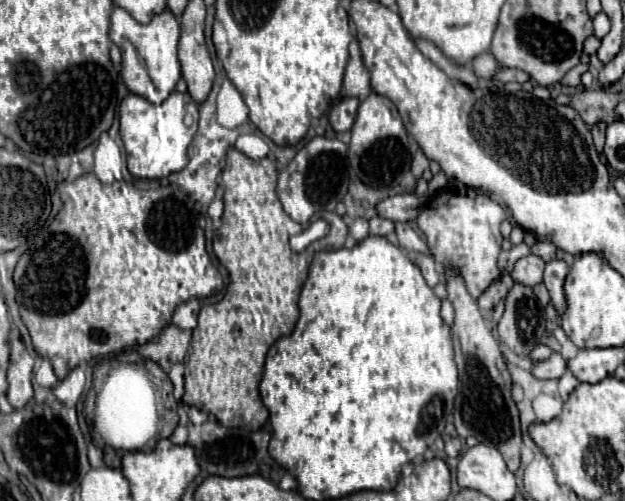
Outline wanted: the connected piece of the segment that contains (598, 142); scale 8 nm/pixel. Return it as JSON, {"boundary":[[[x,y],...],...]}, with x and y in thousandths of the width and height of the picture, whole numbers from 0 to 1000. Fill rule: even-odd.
{"boundary":[[[962,244],[962,248],[952,248],[949,255],[946,255],[946,267],[949,267],[949,283],[952,295],[955,295],[955,303],[962,307],[965,303],[965,287],[968,287],[968,248]]]}

